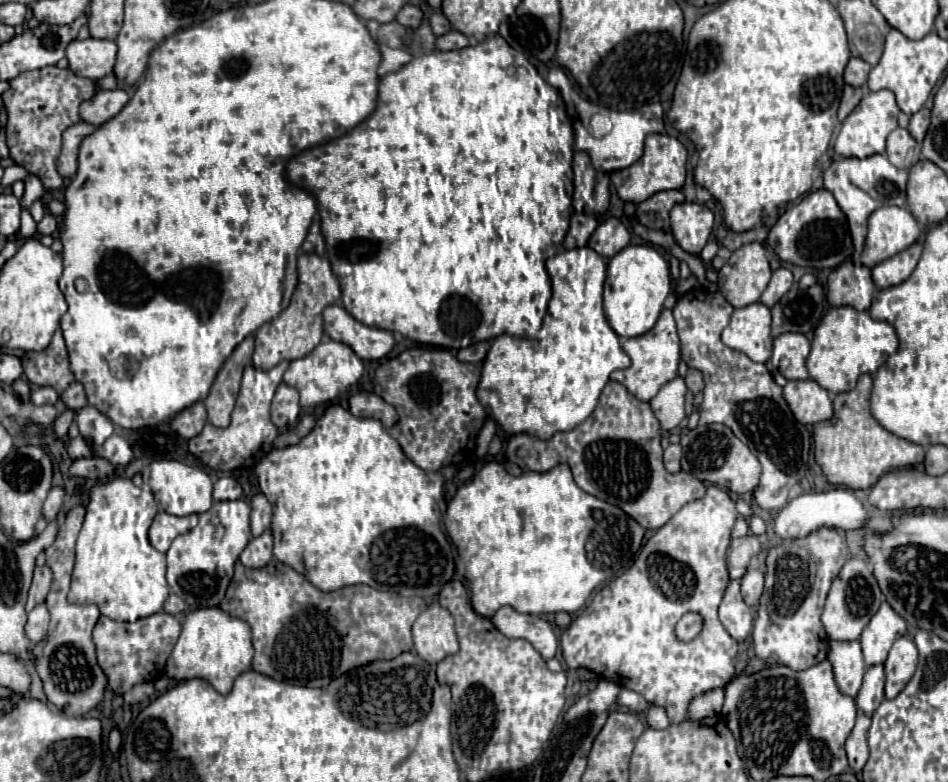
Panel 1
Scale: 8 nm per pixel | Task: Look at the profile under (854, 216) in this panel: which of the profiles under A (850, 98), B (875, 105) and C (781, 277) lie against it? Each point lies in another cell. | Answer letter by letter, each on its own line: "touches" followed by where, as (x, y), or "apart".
A: apart
B: touches (861, 158)
C: apart

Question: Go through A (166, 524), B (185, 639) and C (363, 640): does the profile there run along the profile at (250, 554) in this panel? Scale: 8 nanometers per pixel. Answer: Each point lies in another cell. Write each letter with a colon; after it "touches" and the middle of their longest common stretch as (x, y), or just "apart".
A: apart
B: apart
C: touches (254, 567)

